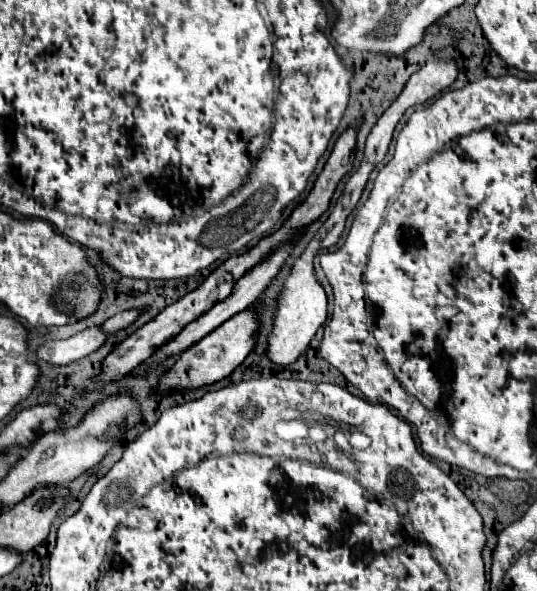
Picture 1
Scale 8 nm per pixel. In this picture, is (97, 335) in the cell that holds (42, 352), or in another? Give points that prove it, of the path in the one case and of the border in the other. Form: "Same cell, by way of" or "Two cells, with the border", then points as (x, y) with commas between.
Same cell, by way of (69, 344)

